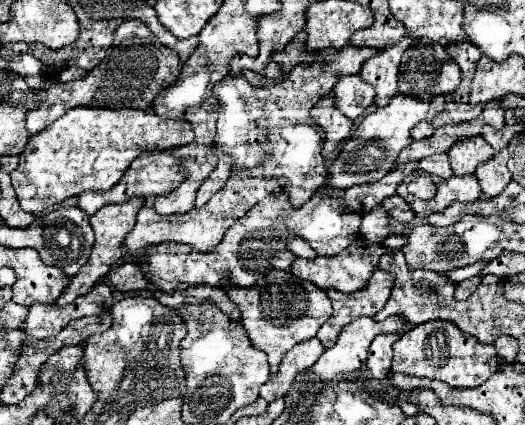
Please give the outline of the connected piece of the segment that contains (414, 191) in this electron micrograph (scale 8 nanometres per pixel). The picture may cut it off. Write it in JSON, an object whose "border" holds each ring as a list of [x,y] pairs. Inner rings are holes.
{"border":[[[421,175],[421,177],[413,179],[413,181],[407,185],[407,189],[409,189],[411,195],[415,195],[415,197],[419,197],[419,199],[431,199],[431,197],[435,197],[435,191],[437,191],[435,183],[433,183],[431,177],[427,177],[427,175]]]}

